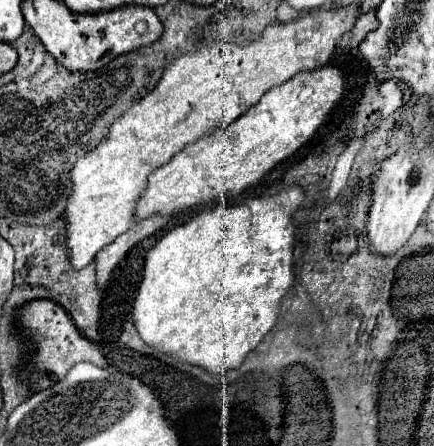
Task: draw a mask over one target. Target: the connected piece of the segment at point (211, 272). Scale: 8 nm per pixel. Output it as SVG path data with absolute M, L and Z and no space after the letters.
M292 184L286 186L274 194L258 194L258 196L248 196L237 203L221 203L213 208L202 210L198 216L190 218L188 222L174 226L170 232L166 232L152 250L148 250L146 254L146 264L144 264L144 276L134 300L134 326L138 330L138 334L142 336L142 340L146 340L150 346L154 346L156 350L166 350L166 354L174 354L174 358L186 358L186 362L194 362L198 366L206 366L206 370L210 370L212 374L224 374L228 370L238 368L244 358L248 356L248 352L252 352L262 340L264 336L274 328L278 314L280 314L280 302L282 298L288 294L288 290L294 286L296 274L294 274L294 266L296 266L296 258L294 258L294 242L296 242L296 226L294 226L294 214L300 208L304 200L304 188L300 184Z

